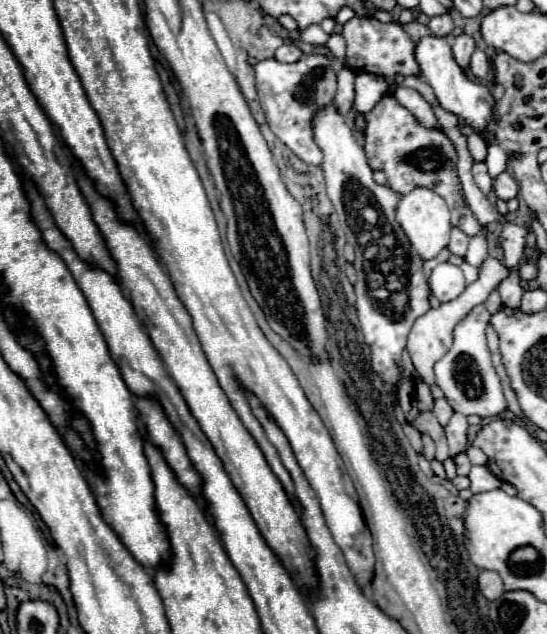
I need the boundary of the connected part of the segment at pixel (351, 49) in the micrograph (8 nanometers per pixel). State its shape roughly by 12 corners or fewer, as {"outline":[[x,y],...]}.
{"outline":[[372,17],[344,23],[346,57],[408,57],[400,23]]}

